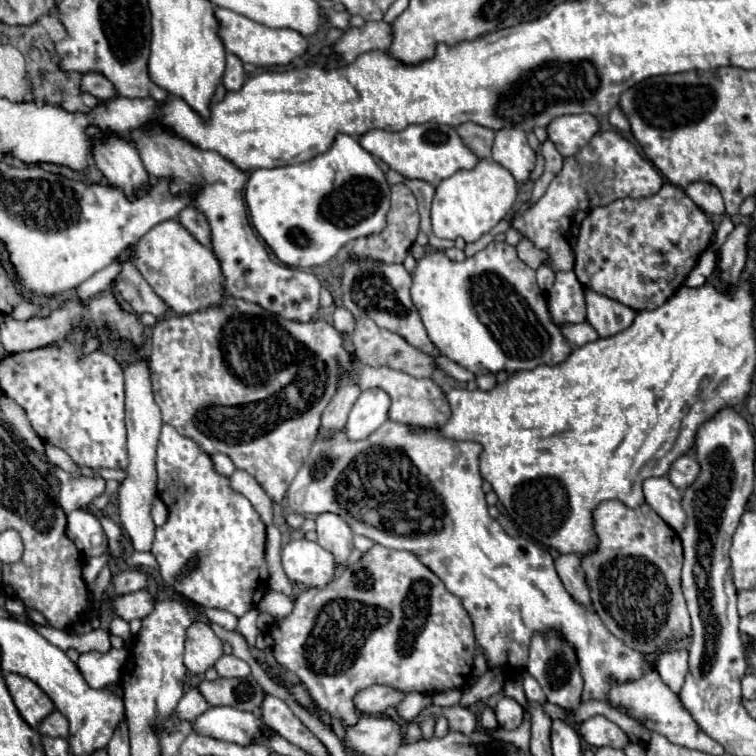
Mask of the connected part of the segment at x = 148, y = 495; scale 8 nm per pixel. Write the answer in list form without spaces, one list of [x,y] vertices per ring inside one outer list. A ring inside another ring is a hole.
[[[137,362],[125,368],[125,424],[129,440],[129,466],[127,476],[119,486],[119,518],[121,524],[137,552],[149,552],[155,540],[155,524],[151,518],[153,500],[157,500],[157,468],[155,468],[155,450],[161,432],[161,412],[151,394],[149,368],[145,362]]]

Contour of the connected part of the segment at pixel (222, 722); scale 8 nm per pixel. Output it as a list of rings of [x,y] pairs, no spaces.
[[[231,706],[209,708],[193,720],[193,730],[199,736],[211,736],[225,742],[249,744],[263,738],[263,722],[251,712],[241,712]]]

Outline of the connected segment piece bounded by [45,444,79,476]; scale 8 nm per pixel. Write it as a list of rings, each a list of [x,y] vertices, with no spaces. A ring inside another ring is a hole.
[[[45,444],[45,454],[47,454],[47,458],[49,458],[49,462],[51,464],[55,464],[55,466],[59,466],[59,468],[63,468],[63,470],[67,470],[69,474],[73,474],[73,476],[77,476],[79,474],[79,470],[77,470],[77,466],[75,466],[75,462],[61,450],[61,448],[57,448],[57,446],[51,446],[51,444]]]

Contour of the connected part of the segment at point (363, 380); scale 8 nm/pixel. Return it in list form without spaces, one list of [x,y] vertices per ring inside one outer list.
[[[357,360],[357,386],[363,390],[369,388],[381,388],[389,394],[391,398],[391,408],[389,408],[389,420],[401,422],[401,424],[411,424],[411,426],[441,426],[449,420],[451,410],[445,400],[443,390],[431,380],[431,378],[413,378],[409,374],[379,366],[373,368],[369,364],[363,364]]]

